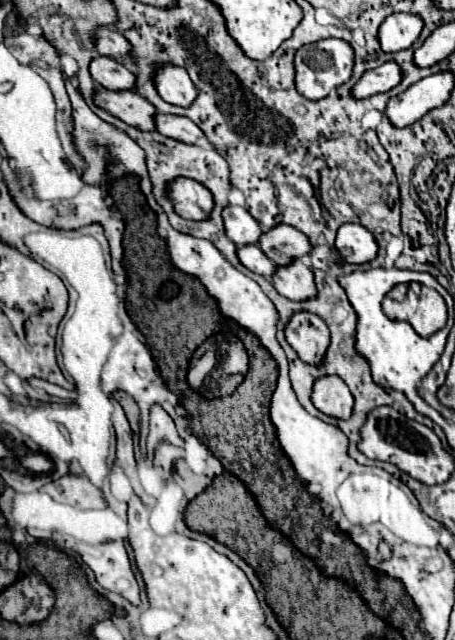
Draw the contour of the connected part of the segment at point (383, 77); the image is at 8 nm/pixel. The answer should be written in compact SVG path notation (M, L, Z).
M389 61L389 63L383 63L381 67L377 67L377 69L365 71L363 77L353 85L351 95L355 99L367 99L371 95L385 93L385 91L393 89L395 85L399 85L399 81L401 81L399 65Z

